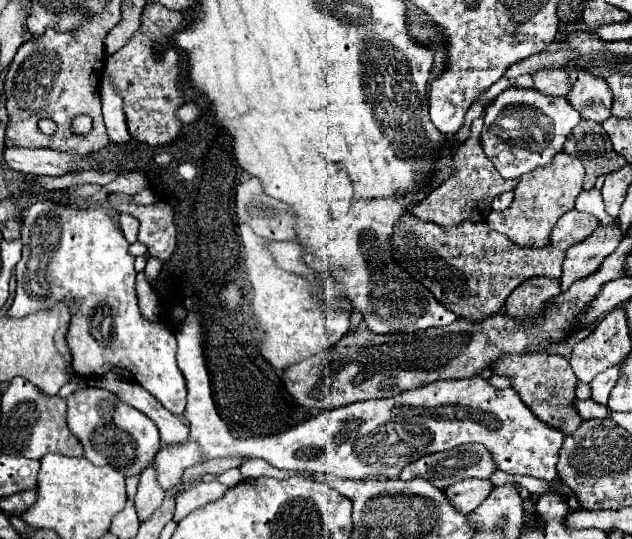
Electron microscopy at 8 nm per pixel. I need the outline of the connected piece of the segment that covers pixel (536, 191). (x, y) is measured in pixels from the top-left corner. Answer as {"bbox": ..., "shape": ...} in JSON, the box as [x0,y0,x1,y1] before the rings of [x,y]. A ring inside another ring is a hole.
{"bbox":[486,152,584,248],"shape":[[[558,152],[548,166],[538,166],[536,170],[524,174],[518,180],[510,208],[502,212],[490,212],[486,224],[496,232],[506,234],[522,248],[544,248],[550,242],[550,232],[558,218],[574,208],[574,200],[582,192],[582,180],[584,166],[566,152]]]}

